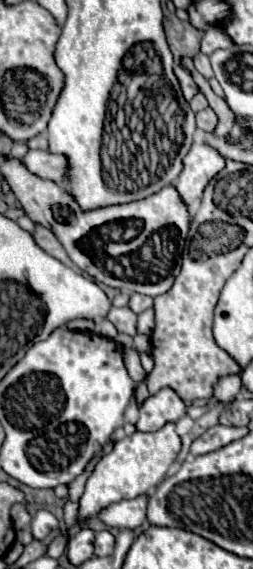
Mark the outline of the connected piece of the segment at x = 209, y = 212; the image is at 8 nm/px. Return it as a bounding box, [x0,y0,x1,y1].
[192,184,234,224]

